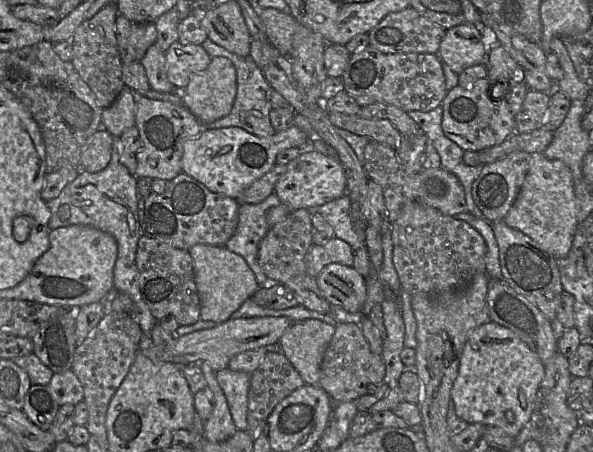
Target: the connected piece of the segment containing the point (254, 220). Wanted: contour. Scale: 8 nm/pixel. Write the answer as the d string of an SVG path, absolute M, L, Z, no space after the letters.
M274 192L260 203L240 204L236 231L225 244L228 250L243 257L259 287L263 287L268 279L258 263L259 245L269 230L266 213L279 204L281 201Z

